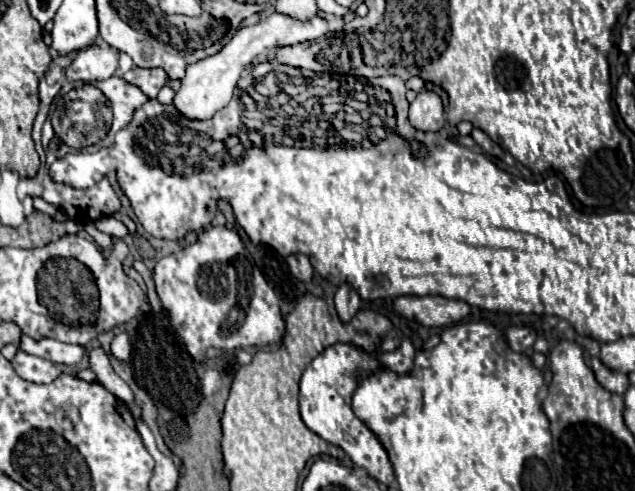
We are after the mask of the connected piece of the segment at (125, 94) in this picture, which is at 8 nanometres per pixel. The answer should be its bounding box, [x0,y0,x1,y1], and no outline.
[88,74,148,152]

